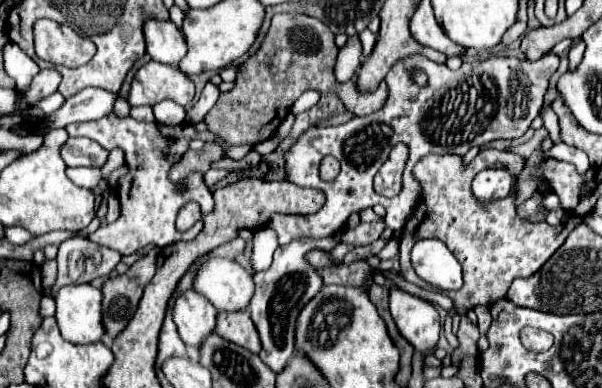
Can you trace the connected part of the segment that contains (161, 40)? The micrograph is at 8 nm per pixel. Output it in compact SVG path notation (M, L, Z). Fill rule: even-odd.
M145 18L143 22L145 44L147 54L163 64L177 66L177 62L185 56L185 40L181 30L171 20L157 20L157 18Z

